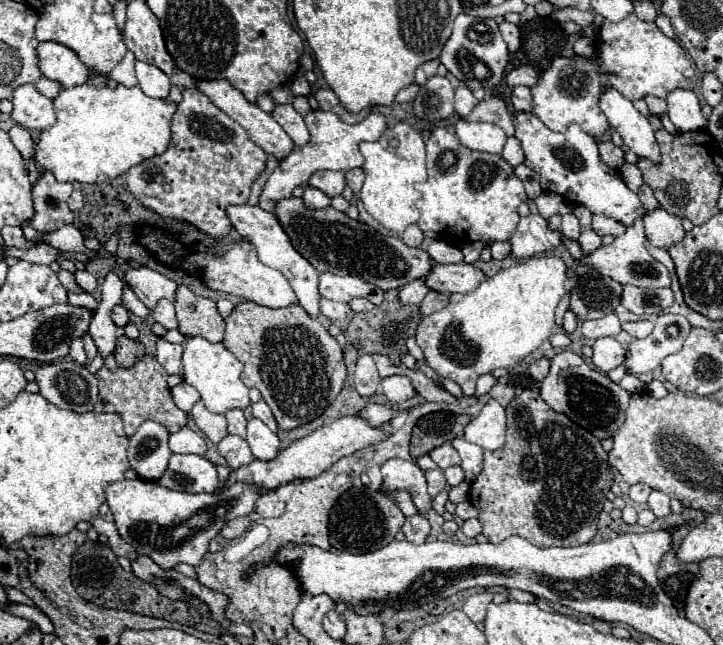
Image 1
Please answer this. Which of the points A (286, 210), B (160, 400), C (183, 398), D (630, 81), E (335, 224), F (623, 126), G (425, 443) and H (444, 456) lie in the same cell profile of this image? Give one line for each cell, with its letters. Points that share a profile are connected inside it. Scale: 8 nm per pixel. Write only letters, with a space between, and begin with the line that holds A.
A E
B
C
D
F
G
H

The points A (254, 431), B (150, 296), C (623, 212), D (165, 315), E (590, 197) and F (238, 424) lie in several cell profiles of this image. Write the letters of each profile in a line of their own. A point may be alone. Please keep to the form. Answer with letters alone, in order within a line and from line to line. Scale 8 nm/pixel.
A
B
C E
D
F

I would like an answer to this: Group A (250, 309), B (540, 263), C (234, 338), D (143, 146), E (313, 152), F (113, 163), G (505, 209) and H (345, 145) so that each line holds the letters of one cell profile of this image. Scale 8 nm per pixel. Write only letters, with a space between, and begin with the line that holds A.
A C
B
D F
E H
G

